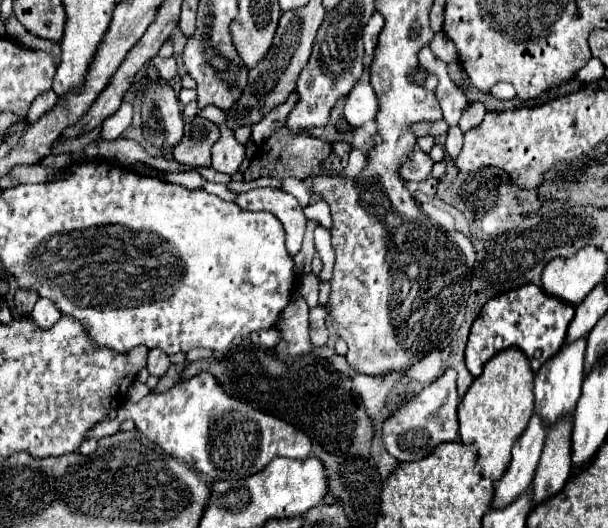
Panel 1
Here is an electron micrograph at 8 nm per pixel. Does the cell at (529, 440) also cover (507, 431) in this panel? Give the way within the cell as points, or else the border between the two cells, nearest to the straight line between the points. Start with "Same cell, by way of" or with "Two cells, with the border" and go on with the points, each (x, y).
Two cells, with the border (504, 473), (511, 462), (511, 451), (514, 442), (526, 430), (530, 418), (535, 413)

